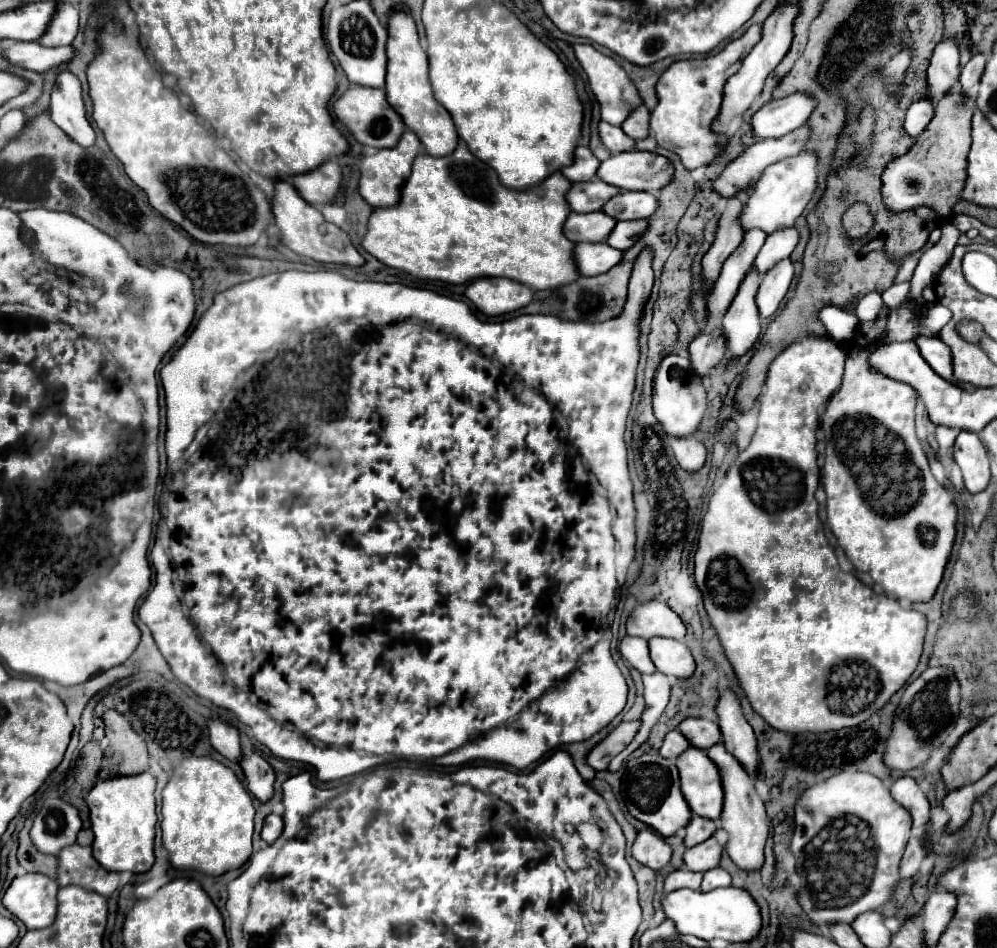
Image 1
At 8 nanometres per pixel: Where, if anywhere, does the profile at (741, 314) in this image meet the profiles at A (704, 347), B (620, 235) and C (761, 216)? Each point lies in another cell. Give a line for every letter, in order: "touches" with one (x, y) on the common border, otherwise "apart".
A: touches (725, 343)
B: apart
C: apart

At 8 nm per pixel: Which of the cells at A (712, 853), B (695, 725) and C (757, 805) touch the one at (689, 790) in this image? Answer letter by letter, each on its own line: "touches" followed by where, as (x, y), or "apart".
A: apart
B: touches (697, 747)
C: touches (720, 782)

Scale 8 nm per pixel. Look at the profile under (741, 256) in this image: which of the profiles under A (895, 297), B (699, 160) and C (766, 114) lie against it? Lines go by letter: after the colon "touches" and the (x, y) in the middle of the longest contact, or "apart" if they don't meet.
A: apart
B: apart
C: apart

